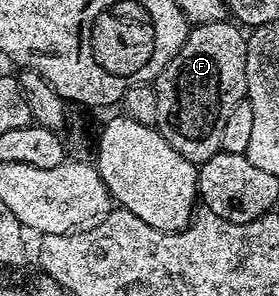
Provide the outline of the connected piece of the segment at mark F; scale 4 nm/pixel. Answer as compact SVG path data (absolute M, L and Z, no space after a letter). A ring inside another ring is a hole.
M233 21L198 23L190 30L187 41L179 53L161 71L155 80L159 117L156 128L162 137L178 153L194 165L206 163L212 155L221 150L223 125L235 105L247 99L247 39L242 28Z

